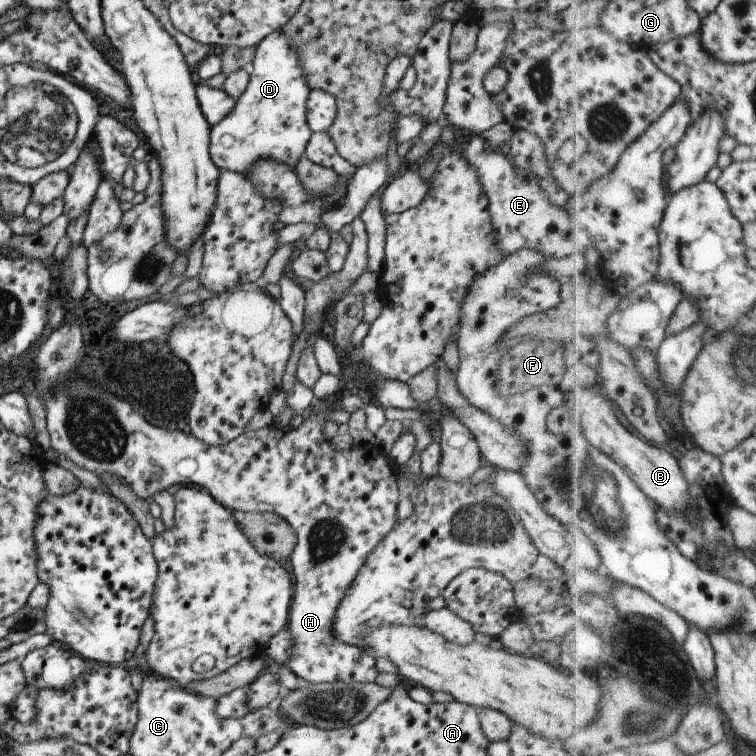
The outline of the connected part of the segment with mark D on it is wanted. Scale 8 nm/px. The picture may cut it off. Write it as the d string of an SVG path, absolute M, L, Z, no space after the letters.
M280 29L264 36L256 46L248 71L247 86L231 112L210 127L210 159L219 171L243 176L258 160L269 159L294 167L304 156L305 145L311 136L304 117L310 90L290 38Z

